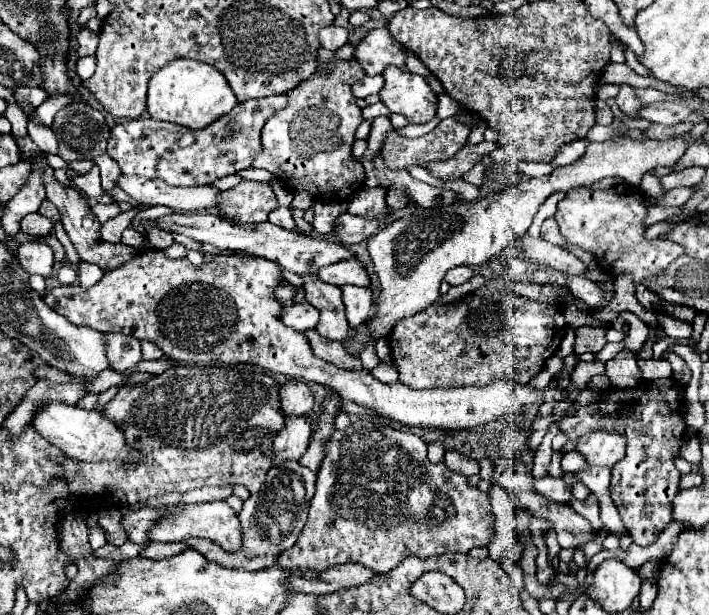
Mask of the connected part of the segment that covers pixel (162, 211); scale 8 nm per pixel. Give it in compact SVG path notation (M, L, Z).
M152 206L148 208L147 210L144 210L137 214L133 221L131 221L132 224L140 223L141 221L145 219L157 219L159 217L163 217L165 215L170 215L171 213L174 213L173 209L167 206Z

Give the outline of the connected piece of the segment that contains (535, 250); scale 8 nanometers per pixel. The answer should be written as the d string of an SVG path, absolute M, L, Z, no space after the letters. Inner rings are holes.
M521 237L519 241L521 241L519 245L521 253L535 265L549 265L557 271L571 273L571 275L585 275L589 269L583 261L579 261L573 253L565 251L563 247L533 237Z

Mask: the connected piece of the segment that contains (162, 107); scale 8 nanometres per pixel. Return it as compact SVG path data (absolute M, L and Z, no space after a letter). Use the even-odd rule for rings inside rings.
M175 59L161 71L157 71L149 83L147 93L147 111L157 121L177 123L189 129L203 129L217 121L217 117L229 113L239 101L225 77L207 63L199 63L193 59Z

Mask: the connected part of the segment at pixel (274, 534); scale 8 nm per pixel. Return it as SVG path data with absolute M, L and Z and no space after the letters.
M285 461L283 465L269 469L261 491L251 495L243 503L243 511L239 513L241 527L243 527L241 551L227 553L221 549L213 549L207 539L187 539L183 543L185 547L199 549L207 559L221 563L225 567L241 567L249 571L273 567L277 563L277 557L285 549L291 549L297 537L301 535L301 529L305 527L305 521L307 521L309 501L313 499L313 493L315 493L315 473L299 465L297 461Z

